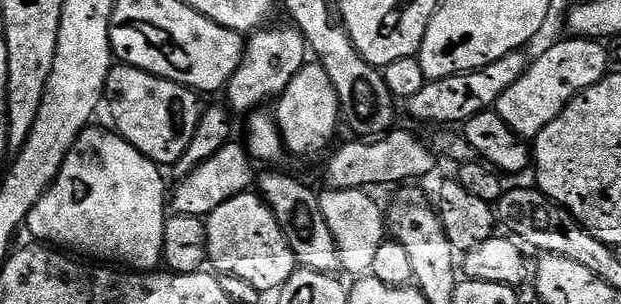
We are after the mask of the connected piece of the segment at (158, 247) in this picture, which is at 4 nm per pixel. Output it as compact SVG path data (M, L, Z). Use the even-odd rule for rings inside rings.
M97 125L82 131L67 153L59 177L25 219L25 227L42 244L82 251L94 255L94 260L124 265L137 273L153 273L162 266L165 253L167 191L165 195L162 168L109 131L100 131Z

